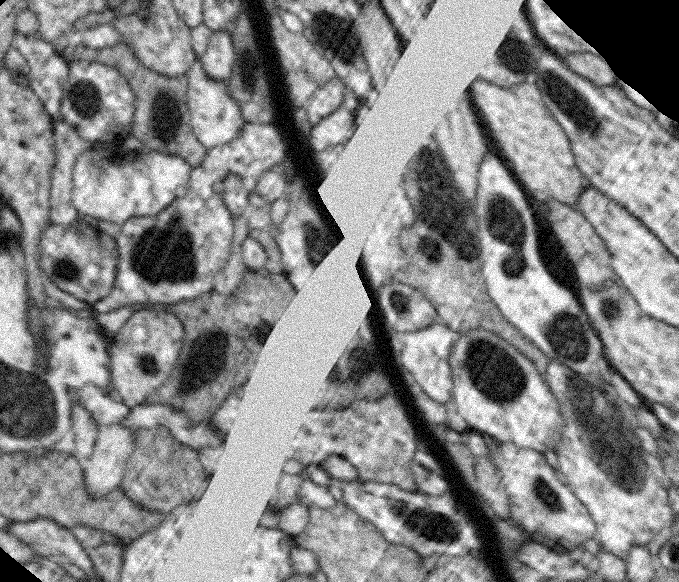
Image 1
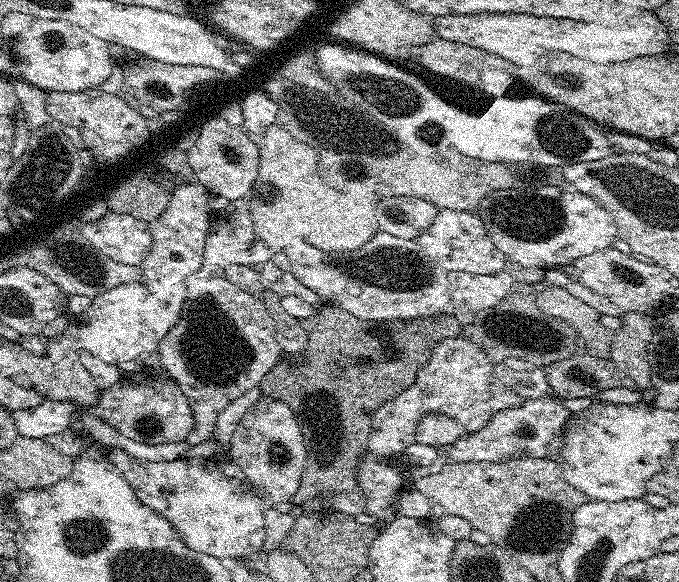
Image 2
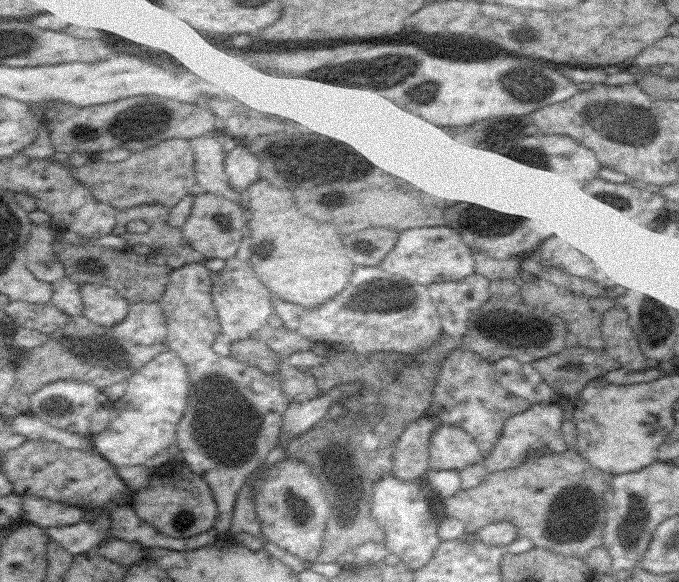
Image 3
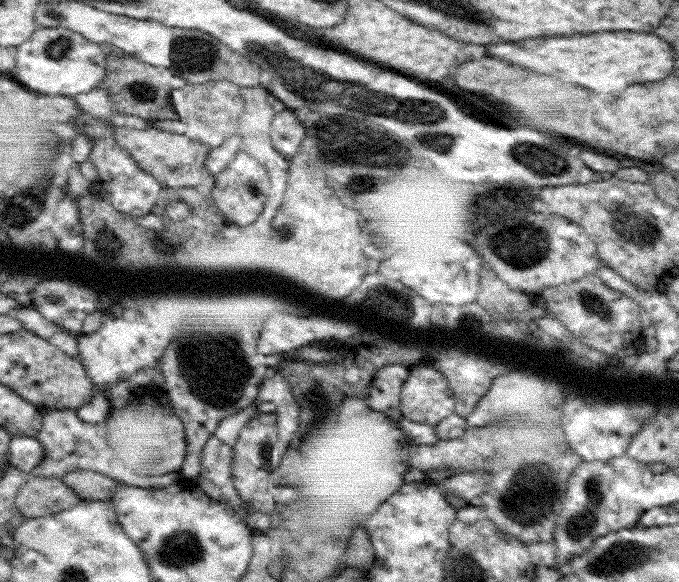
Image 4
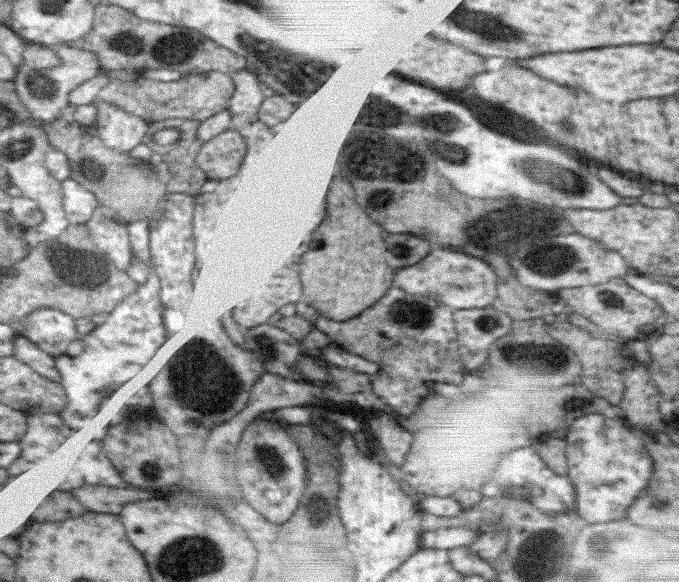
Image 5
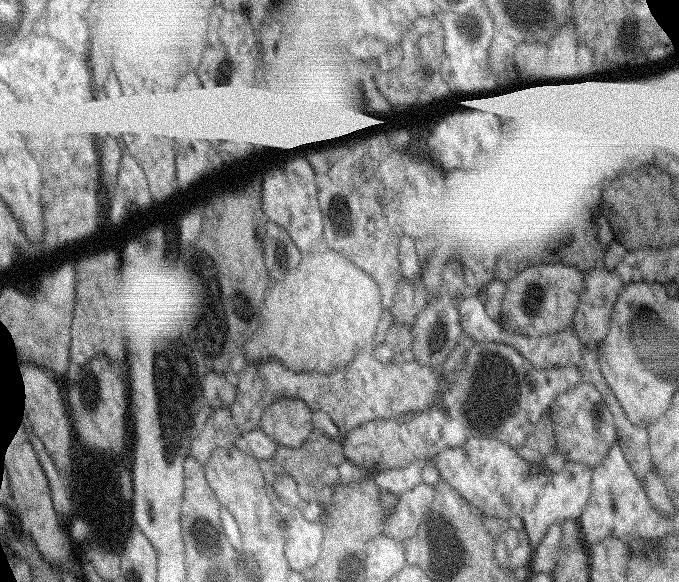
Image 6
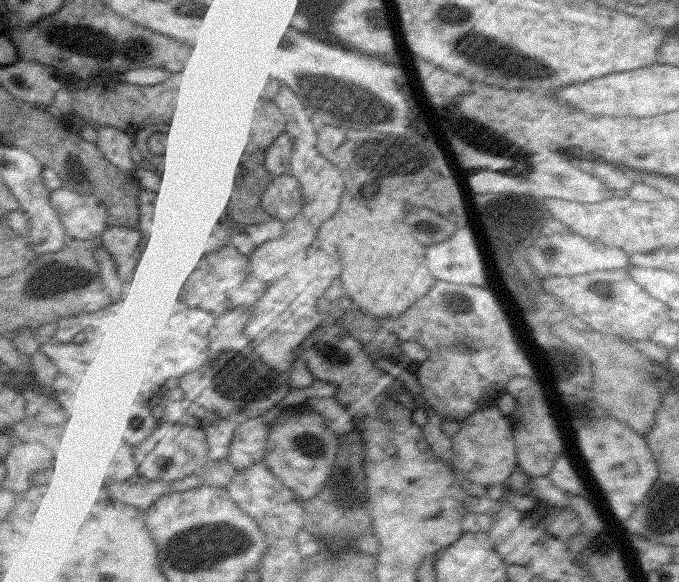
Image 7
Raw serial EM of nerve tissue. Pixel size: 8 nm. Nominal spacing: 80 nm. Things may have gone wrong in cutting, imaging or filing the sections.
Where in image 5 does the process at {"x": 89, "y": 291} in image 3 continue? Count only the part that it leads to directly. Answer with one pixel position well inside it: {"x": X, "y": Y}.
{"x": 106, "y": 228}

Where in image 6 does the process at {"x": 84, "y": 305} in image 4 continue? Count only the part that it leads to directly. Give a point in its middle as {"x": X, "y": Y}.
{"x": 512, "y": 550}

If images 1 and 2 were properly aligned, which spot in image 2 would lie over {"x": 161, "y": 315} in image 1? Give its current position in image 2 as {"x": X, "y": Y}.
{"x": 259, "y": 406}

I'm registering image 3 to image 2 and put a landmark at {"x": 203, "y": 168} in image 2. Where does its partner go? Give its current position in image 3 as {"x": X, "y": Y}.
{"x": 197, "y": 240}

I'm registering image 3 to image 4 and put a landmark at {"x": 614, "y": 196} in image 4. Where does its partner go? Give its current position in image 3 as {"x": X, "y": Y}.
{"x": 599, "y": 105}

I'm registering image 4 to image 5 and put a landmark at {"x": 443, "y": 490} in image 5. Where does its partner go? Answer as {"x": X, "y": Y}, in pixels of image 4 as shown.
{"x": 434, "y": 423}

